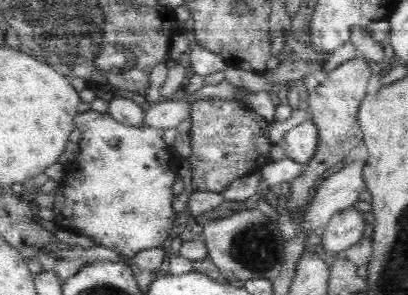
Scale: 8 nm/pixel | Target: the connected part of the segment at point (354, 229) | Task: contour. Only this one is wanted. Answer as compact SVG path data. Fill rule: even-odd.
M349 207L332 216L321 236L322 250L328 256L343 252L360 242L366 224L363 214L364 212Z

